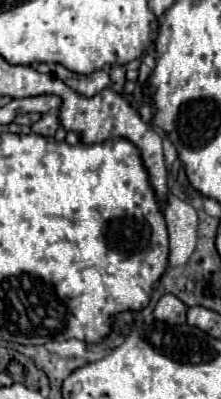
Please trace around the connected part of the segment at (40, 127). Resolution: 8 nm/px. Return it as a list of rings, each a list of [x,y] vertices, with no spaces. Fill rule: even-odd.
[[[48,112],[48,114],[42,114],[42,118],[36,124],[32,124],[32,132],[40,136],[54,136],[58,126],[60,126],[58,112]]]

